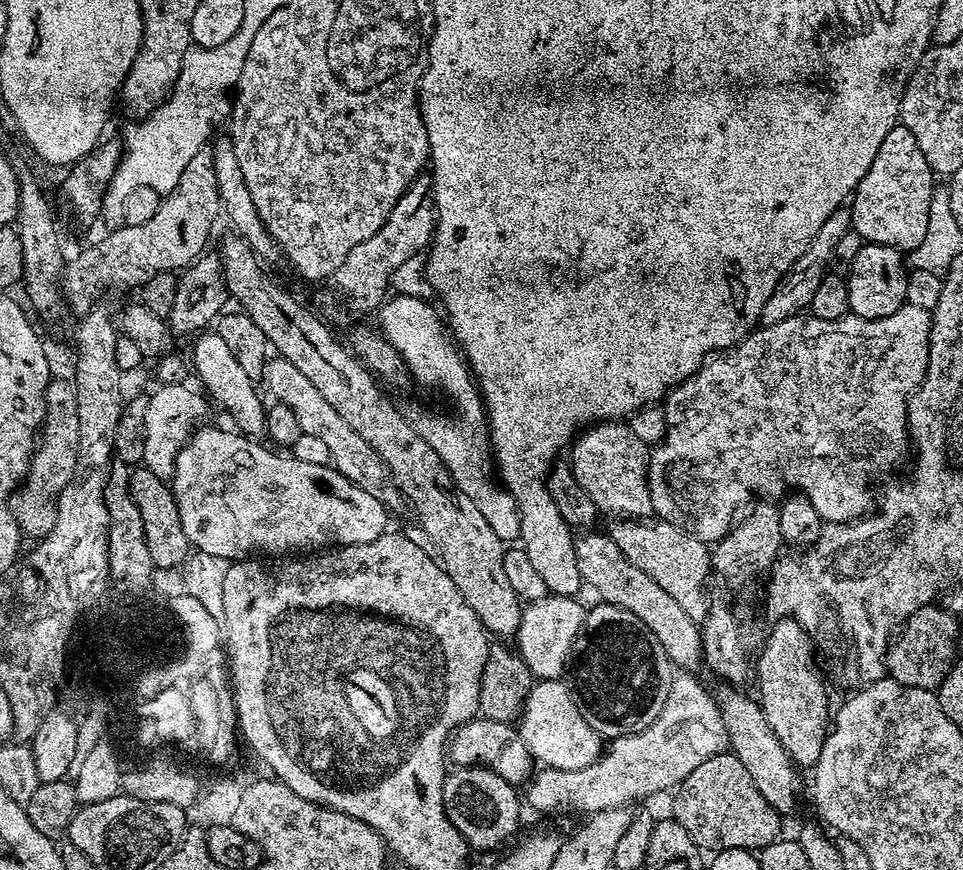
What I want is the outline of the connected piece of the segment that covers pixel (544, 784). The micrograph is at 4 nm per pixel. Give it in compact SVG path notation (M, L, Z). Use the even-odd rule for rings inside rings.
M677 675L666 694L666 702L662 702L662 710L658 710L658 718L654 718L654 722L650 722L650 726L646 726L646 730L638 734L620 736L617 740L611 741L590 766L579 768L577 772L562 772L559 768L550 767L540 770L544 772L537 771L527 785L527 807L529 804L540 812L548 812L551 808L581 808L584 814L601 812L606 808L623 807L629 805L630 800L652 796L655 792L666 791L667 788L675 789L688 777L690 770L702 766L706 758L714 758L720 752L729 751L728 731L722 722L715 695L711 691L707 692L703 682L695 680L692 676L695 675Z

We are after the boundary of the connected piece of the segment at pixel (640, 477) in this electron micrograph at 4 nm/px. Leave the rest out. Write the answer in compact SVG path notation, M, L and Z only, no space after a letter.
M597 422L581 431L571 445L572 460L570 467L574 478L578 478L578 486L594 498L597 509L601 513L609 512L612 518L638 520L653 515L650 486L648 485L649 445L643 444L634 434L634 430L624 422Z

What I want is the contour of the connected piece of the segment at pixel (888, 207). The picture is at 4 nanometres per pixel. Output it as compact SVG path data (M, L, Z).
M897 122L890 134L882 138L882 146L878 146L878 154L874 154L870 170L866 170L866 178L862 178L850 197L852 231L867 243L890 246L910 254L926 234L933 187L932 167L926 158L922 158L922 150L918 150L914 134Z

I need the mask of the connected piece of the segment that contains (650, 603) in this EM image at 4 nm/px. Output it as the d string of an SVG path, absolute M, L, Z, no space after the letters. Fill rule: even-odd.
M589 531L576 540L581 581L589 584L603 603L630 610L630 614L634 614L634 618L638 618L638 622L645 624L650 634L662 642L662 650L666 650L669 660L677 669L696 670L692 668L702 664L704 655L701 625L692 620L690 614L686 614L686 610L682 610L682 606L678 606L678 602L674 602L674 598L670 598L670 594L666 594L658 582L654 582L654 578L642 574L642 570L638 570L638 566L634 566L634 562L630 562L630 558L626 558L618 546L614 546L611 535L604 533L603 536L596 531Z

